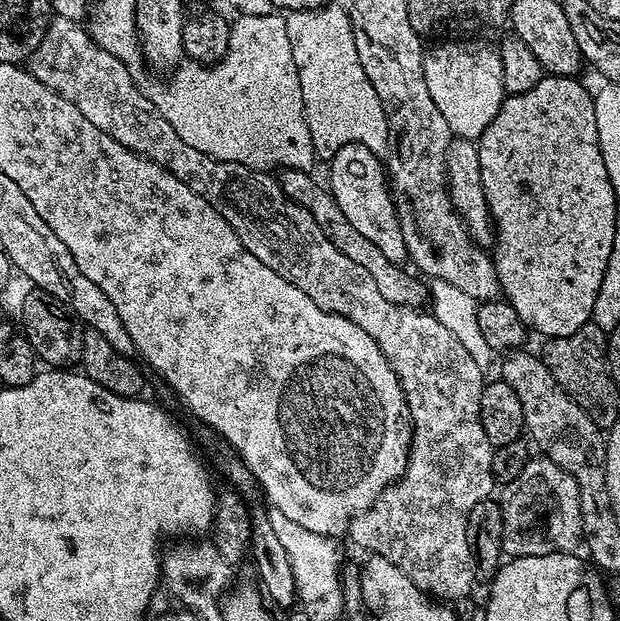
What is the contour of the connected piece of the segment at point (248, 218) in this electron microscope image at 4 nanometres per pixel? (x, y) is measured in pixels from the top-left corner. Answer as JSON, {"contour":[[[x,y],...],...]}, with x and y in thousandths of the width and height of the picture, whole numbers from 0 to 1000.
{"contour":[[[94,26],[82,29],[77,48],[65,66],[58,81],[50,81],[42,98],[45,116],[55,121],[65,134],[81,140],[94,153],[113,159],[158,211],[177,217],[190,230],[240,259],[255,262],[268,275],[274,275],[290,291],[298,291],[315,311],[326,314],[335,330],[342,330],[371,359],[371,366],[390,385],[390,391],[435,436],[448,436],[455,449],[474,456],[513,494],[529,504],[544,504],[565,520],[584,527],[597,546],[610,552],[616,572],[629,585],[645,612],[652,631],[652,651],[656,670],[661,673],[661,721],[658,726],[658,752],[642,773],[631,776],[613,792],[610,804],[587,826],[569,833],[561,841],[560,863],[568,865],[574,878],[595,884],[595,892],[629,900],[635,913],[642,913],[656,926],[681,953],[698,965],[715,965],[723,971],[735,971],[744,963],[756,960],[763,952],[761,940],[769,940],[768,915],[758,900],[758,874],[752,874],[752,836],[769,810],[789,805],[795,799],[794,784],[794,733],[797,720],[790,707],[784,707],[784,694],[777,694],[774,673],[774,644],[784,618],[782,596],[765,585],[765,578],[706,520],[706,514],[695,502],[677,494],[661,491],[637,491],[629,481],[616,477],[616,469],[597,449],[597,436],[571,417],[558,417],[526,378],[519,378],[519,366],[506,359],[506,346],[494,340],[479,324],[463,317],[452,300],[450,290],[437,277],[423,272],[405,272],[390,262],[345,256],[306,230],[294,230],[287,211],[268,198],[268,192],[252,176],[244,155],[219,138],[213,126],[215,113],[197,95],[177,89],[168,74],[152,69],[142,55],[140,45],[131,35],[100,31]]]}

